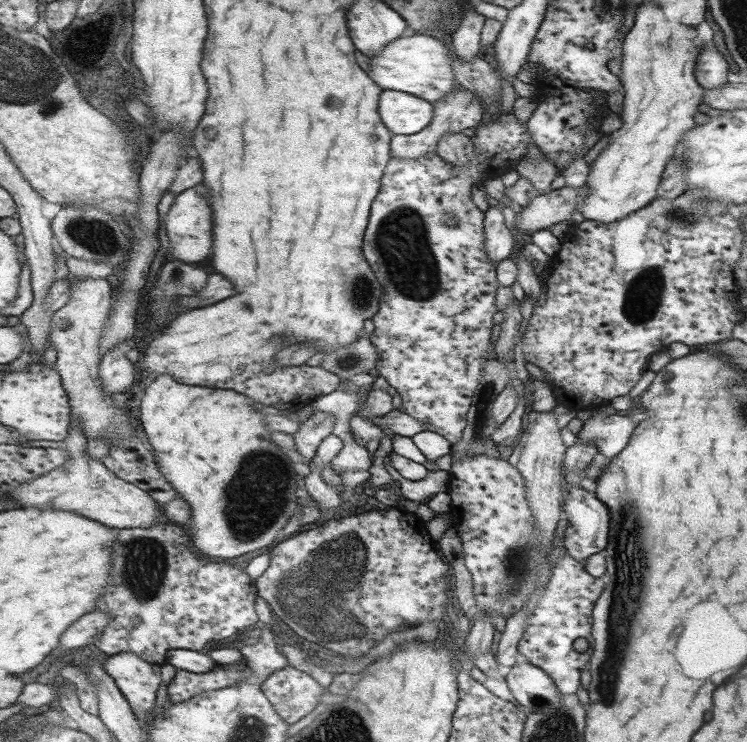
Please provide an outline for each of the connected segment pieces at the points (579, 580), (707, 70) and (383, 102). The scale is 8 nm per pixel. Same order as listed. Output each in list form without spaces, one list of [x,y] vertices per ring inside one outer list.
[[[571,554],[561,556],[554,569],[552,577],[542,591],[542,597],[538,601],[538,607],[527,616],[526,629],[522,633],[522,639],[518,641],[517,650],[524,654],[530,664],[541,668],[550,676],[556,684],[557,692],[561,695],[574,695],[580,686],[580,668],[590,658],[590,652],[576,652],[574,640],[586,638],[590,642],[590,648],[594,644],[593,635],[593,610],[594,604],[564,604],[570,598],[574,602],[596,602],[600,594],[600,578],[595,577]]]
[[[702,48],[702,60],[698,60],[698,82],[702,87],[714,89],[726,84],[726,78],[730,73],[730,64],[724,60],[724,56],[712,48]]]
[[[383,90],[380,100],[382,121],[394,134],[416,134],[430,124],[433,104],[413,93]]]

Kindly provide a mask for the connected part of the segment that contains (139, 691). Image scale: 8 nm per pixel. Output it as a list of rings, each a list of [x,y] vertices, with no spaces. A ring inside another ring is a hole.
[[[134,652],[114,655],[108,662],[104,662],[104,667],[116,679],[145,726],[152,718],[151,712],[158,700],[162,668],[158,664],[150,664],[150,661]]]

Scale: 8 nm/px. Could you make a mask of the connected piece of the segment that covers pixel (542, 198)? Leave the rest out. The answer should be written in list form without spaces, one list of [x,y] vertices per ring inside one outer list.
[[[565,186],[551,192],[540,194],[527,206],[520,207],[517,230],[526,236],[526,230],[539,231],[548,229],[552,224],[570,220],[570,215],[578,209],[580,201],[586,196],[587,186]]]

